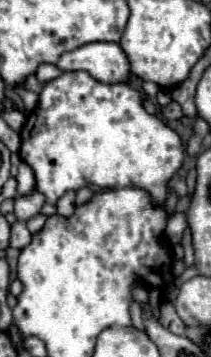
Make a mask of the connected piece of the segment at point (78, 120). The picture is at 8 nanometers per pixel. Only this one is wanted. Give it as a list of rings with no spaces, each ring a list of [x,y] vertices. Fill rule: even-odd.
[[[86,71],[62,73],[60,77],[50,81],[42,89],[38,107],[26,119],[20,135],[20,157],[32,167],[36,177],[36,191],[40,191],[50,205],[56,205],[56,201],[66,191],[78,191],[86,185],[96,185],[100,189],[144,189],[150,193],[154,205],[162,205],[168,193],[168,179],[182,167],[184,159],[184,147],[180,137],[158,117],[144,111],[138,91],[124,83],[100,83]]]

